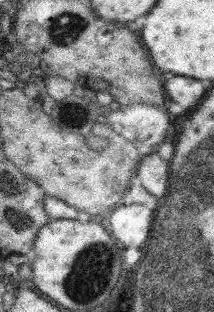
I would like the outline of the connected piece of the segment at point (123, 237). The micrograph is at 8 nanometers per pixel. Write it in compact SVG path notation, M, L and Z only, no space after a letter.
M133 204L116 206L106 215L109 220L110 234L120 245L139 247L147 241L153 223L153 211L147 206Z

